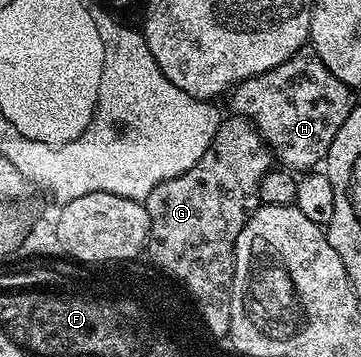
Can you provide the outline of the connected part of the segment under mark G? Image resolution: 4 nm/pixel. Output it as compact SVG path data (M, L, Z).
M229 117L219 121L212 144L208 144L204 156L200 156L200 160L196 160L188 172L156 184L156 188L152 188L152 192L144 199L150 221L145 253L150 254L149 261L154 269L168 275L178 275L194 290L194 298L197 298L206 322L209 322L208 332L214 340L225 339L230 333L232 306L226 306L224 302L232 300L236 240L252 213L252 207L259 201L258 185L272 169L272 151L262 141L258 129L247 118Z

